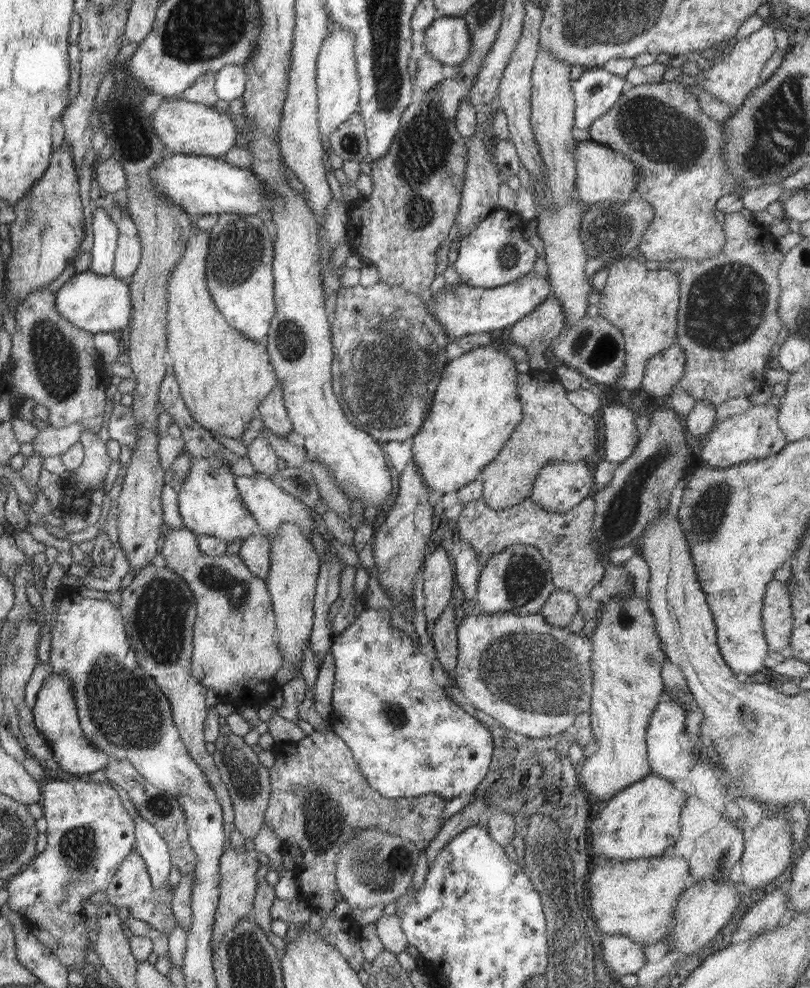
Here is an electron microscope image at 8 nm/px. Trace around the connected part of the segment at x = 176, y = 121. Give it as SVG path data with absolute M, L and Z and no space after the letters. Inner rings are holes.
M167 100L160 104L152 114L152 127L156 137L164 143L166 151L186 155L208 155L212 158L224 158L236 147L236 138L241 126L230 119L227 112L218 111L204 103L186 100Z

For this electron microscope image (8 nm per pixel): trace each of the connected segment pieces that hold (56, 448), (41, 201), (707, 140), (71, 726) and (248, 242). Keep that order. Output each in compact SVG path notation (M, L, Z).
M77 423L62 428L56 428L52 425L42 428L31 441L33 452L40 454L42 458L61 456L79 441L80 433L84 430L85 428Z
M63 140L56 152L52 152L47 173L36 182L26 197L13 205L16 218L9 224L12 252L7 264L5 303L14 313L31 292L48 286L66 270L86 236L74 162L72 144Z
M660 81L656 84L643 84L638 86L629 86L621 94L621 98L616 102L615 106L606 113L606 115L598 118L590 126L588 134L590 134L590 141L599 143L600 145L614 150L616 153L625 154L626 157L630 157L632 164L636 166L636 187L637 187L637 198L642 198L646 202L649 202L655 210L654 218L646 229L644 236L642 236L642 241L637 247L636 254L644 255L647 260L658 260L658 261L673 261L676 259L694 259L694 260L710 260L713 256L720 254L722 246L726 242L726 234L723 231L723 224L718 222L714 213L716 211L716 205L718 200L727 194L739 191L738 183L736 179L730 175L728 171L728 163L726 163L726 156L723 153L726 152L724 146L726 146L726 141L724 141L724 124L710 119L706 116L701 108L701 103L696 96L692 95L688 91L687 86L682 85L678 81Z
M63 672L61 674L51 673L46 677L31 711L36 729L51 747L54 754L53 758L58 762L59 768L64 770L67 775L70 777L87 777L92 772L102 770L109 763L110 755L102 752L84 735L79 720L74 687L71 685L71 679L67 677L67 674Z
M224 213L212 227L210 236L212 251L207 258L206 271L215 305L244 338L265 342L275 313L274 246L268 225L257 215Z

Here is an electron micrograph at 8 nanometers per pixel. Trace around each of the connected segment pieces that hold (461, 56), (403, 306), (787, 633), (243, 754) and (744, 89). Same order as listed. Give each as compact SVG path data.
M441 15L425 33L427 52L443 65L459 66L467 61L471 36L464 17Z
M380 281L372 286L365 287L355 285L354 287L340 287L337 290L334 306L331 308L331 341L334 347L334 360L331 364L332 371L332 389L340 406L344 409L346 418L356 425L360 430L367 432L374 440L379 442L390 442L390 440L399 440L404 442L413 437L422 426L424 420L430 412L434 393L437 390L438 382L444 367L449 360L446 358L446 347L449 334L447 330L432 316L425 303L425 295L415 295L409 293L405 288L398 285L391 285Z
M768 582L762 608L763 633L770 652L782 650L791 637L792 599L784 582Z
M222 728L221 734L214 741L214 744L216 748L213 754L215 755L216 766L219 766L219 773L230 790L231 801L234 805L234 826L245 839L254 839L259 828L265 822L265 810L269 803L271 791L269 768L264 767L258 761L258 755L242 737L230 732L228 728Z
M765 24L750 36L738 39L730 54L727 56L719 54L709 68L700 70L701 73L695 76L698 81L697 86L711 94L716 101L726 103L728 107L738 110L744 106L748 95L761 84L760 73L776 49L774 28Z

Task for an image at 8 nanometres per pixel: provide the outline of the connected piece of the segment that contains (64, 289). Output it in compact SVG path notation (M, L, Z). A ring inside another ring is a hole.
M90 270L69 278L56 293L56 302L59 313L68 322L92 334L113 333L127 328L134 312L129 280L119 279L113 274L97 275Z

